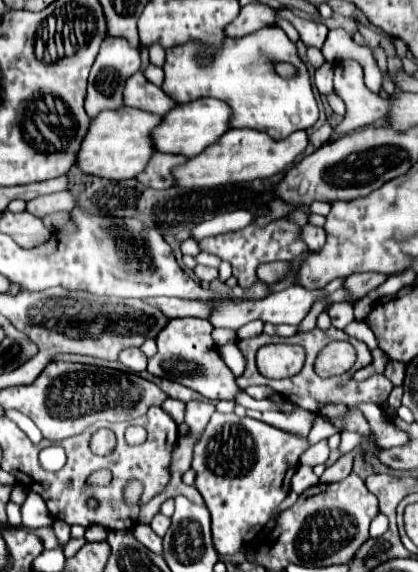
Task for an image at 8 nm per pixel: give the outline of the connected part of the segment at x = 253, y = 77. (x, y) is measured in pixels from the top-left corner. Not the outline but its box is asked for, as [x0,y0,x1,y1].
[163,26,319,138]

